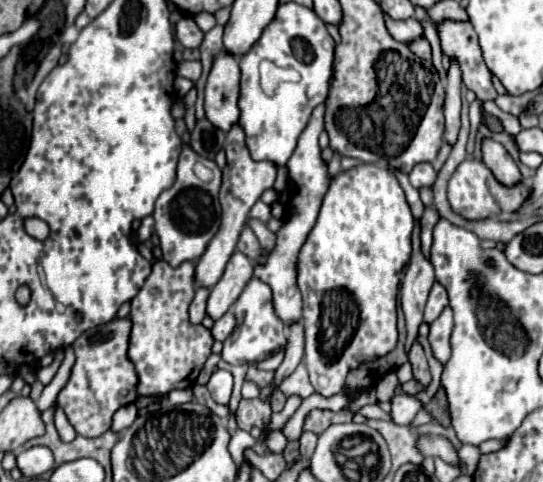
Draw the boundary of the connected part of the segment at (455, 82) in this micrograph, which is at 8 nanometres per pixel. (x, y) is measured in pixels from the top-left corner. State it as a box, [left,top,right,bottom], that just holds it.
[444,64,460,146]

